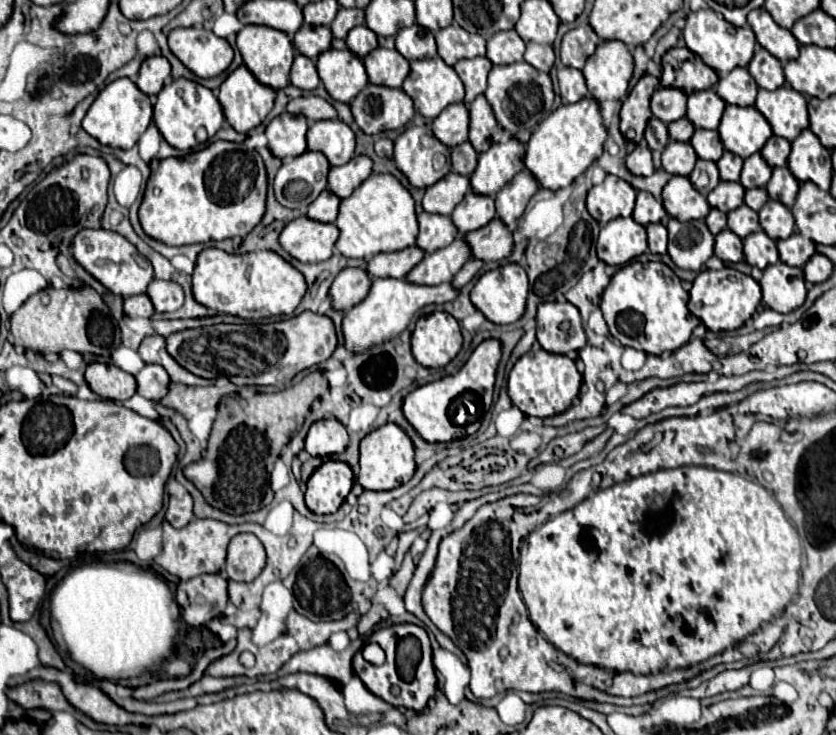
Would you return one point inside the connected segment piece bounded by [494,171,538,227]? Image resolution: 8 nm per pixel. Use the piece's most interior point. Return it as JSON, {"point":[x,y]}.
{"point":[511,201]}

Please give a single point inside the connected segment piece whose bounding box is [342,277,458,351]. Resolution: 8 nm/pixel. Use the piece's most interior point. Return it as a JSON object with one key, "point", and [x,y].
{"point":[385,313]}

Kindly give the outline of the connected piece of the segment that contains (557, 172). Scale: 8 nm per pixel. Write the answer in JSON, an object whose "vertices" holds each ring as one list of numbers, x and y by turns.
{"vertices":[[582,97,576,105,560,105,552,111,532,133,526,143,526,169,534,173,542,187,552,191,570,185,582,171,586,171,602,153,606,141,606,125,602,119,602,109,592,97]]}

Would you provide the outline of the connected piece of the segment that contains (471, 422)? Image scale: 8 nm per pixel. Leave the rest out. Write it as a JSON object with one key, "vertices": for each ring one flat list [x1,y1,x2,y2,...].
{"vertices":[[496,339,482,341,456,375,448,375,438,381,420,385,412,393,408,393,402,403,404,417,428,443,448,443,476,433,484,413,492,407,492,389,498,361,500,343]]}

